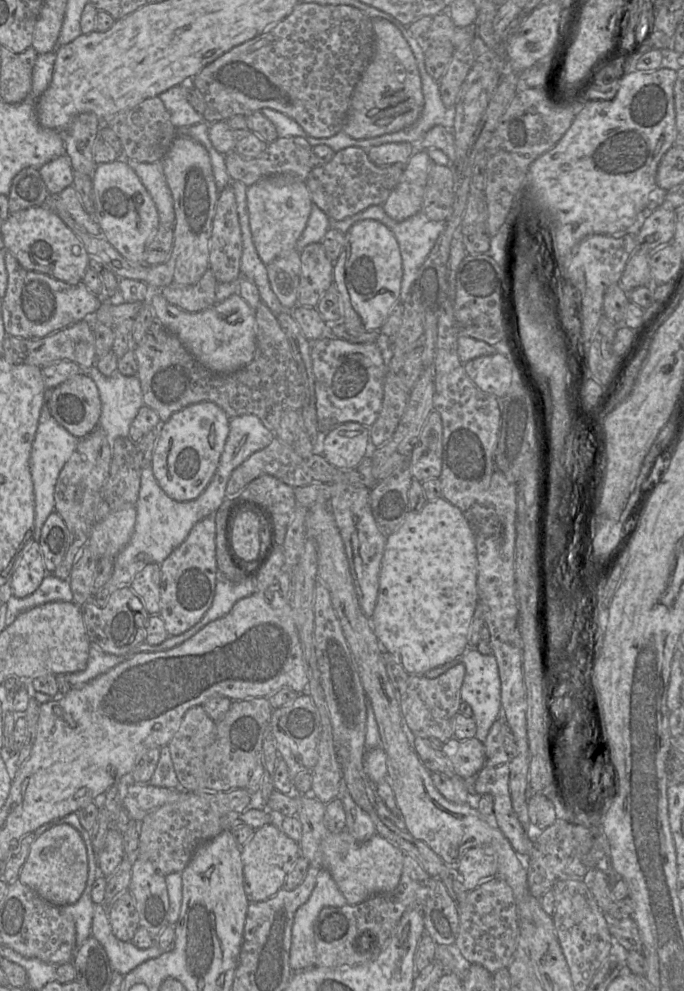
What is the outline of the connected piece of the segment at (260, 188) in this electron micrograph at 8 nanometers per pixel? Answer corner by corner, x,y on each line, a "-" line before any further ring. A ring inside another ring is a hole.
275,174
247,187
247,208
252,238
265,265
282,253
292,250
304,231
311,213
312,200
306,180
293,174

